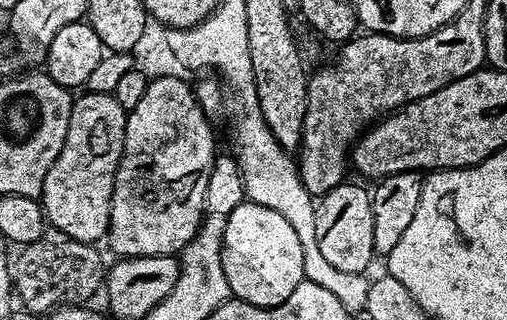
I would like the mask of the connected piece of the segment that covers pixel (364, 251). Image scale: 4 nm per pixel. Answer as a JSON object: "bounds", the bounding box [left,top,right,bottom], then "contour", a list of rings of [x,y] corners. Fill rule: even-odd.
{"bounds":[314,181,376,274],"contour":[[[345,181],[319,196],[314,217],[314,237],[327,263],[345,273],[365,274],[376,255],[374,249],[374,209],[369,188]]]}

